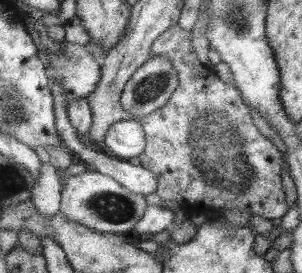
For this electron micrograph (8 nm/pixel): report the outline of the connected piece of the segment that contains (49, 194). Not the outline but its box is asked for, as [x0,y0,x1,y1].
[29,147,63,217]

